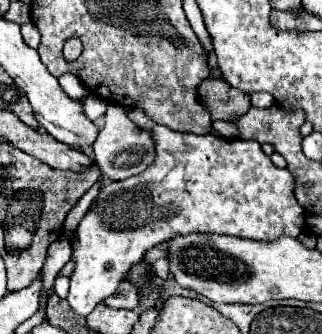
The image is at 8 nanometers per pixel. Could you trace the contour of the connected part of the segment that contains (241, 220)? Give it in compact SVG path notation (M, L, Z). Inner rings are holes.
M126 109L126 115L140 129L152 133L156 159L146 171L136 177L104 185L94 207L78 223L76 243L72 245L74 271L70 275L68 293L68 303L74 313L86 317L100 301L116 293L118 285L130 275L132 267L142 261L144 253L150 247L164 243L174 235L222 233L256 241L274 241L284 235L298 237L302 231L306 231L304 209L294 197L294 177L288 169L276 167L256 141L226 141L214 135L200 137L194 133L178 133L164 125L158 125L142 109Z

